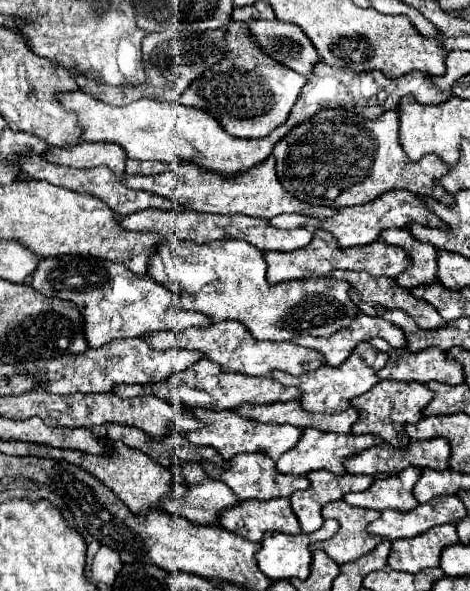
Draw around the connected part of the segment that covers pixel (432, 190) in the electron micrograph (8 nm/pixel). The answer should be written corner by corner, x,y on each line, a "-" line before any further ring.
321,109
277,141
273,155
283,189
311,205
333,209
363,205
391,189
405,189
447,205
453,203
453,195
435,183
437,177
449,171
439,157
427,155
417,163
405,157
397,141
397,111
385,111
377,119
365,119
347,109

